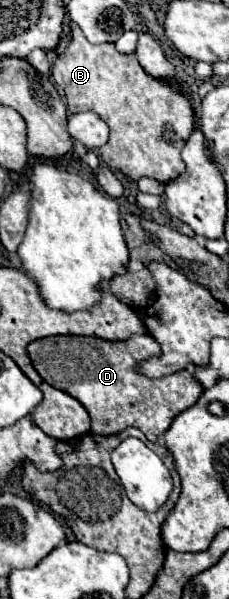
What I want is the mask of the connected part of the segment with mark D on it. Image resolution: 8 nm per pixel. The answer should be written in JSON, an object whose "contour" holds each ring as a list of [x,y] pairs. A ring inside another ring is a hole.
{"contour":[[[56,335],[32,341],[28,345],[28,355],[46,383],[66,391],[86,407],[94,435],[116,435],[126,427],[138,427],[150,441],[156,441],[172,425],[174,417],[192,407],[204,391],[188,371],[178,371],[160,379],[140,375],[134,369],[138,361],[148,355],[160,355],[160,347],[156,347],[148,335],[130,335],[122,341]]]}

